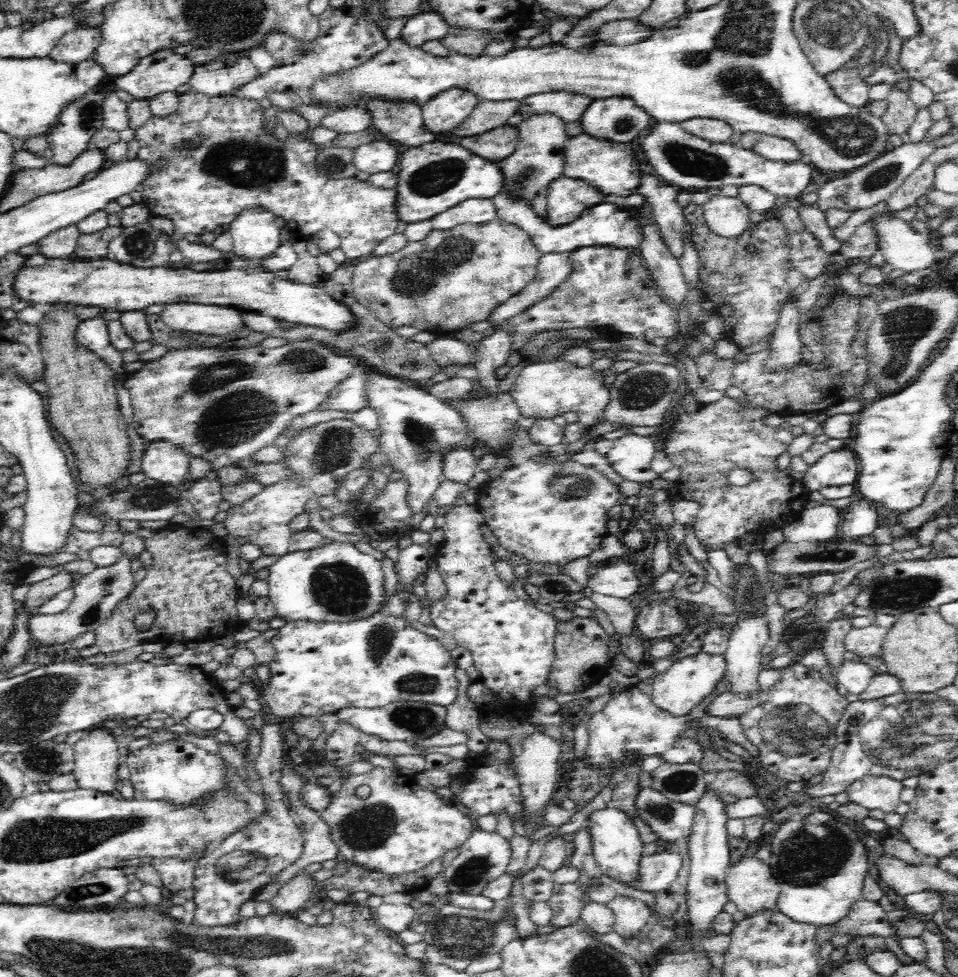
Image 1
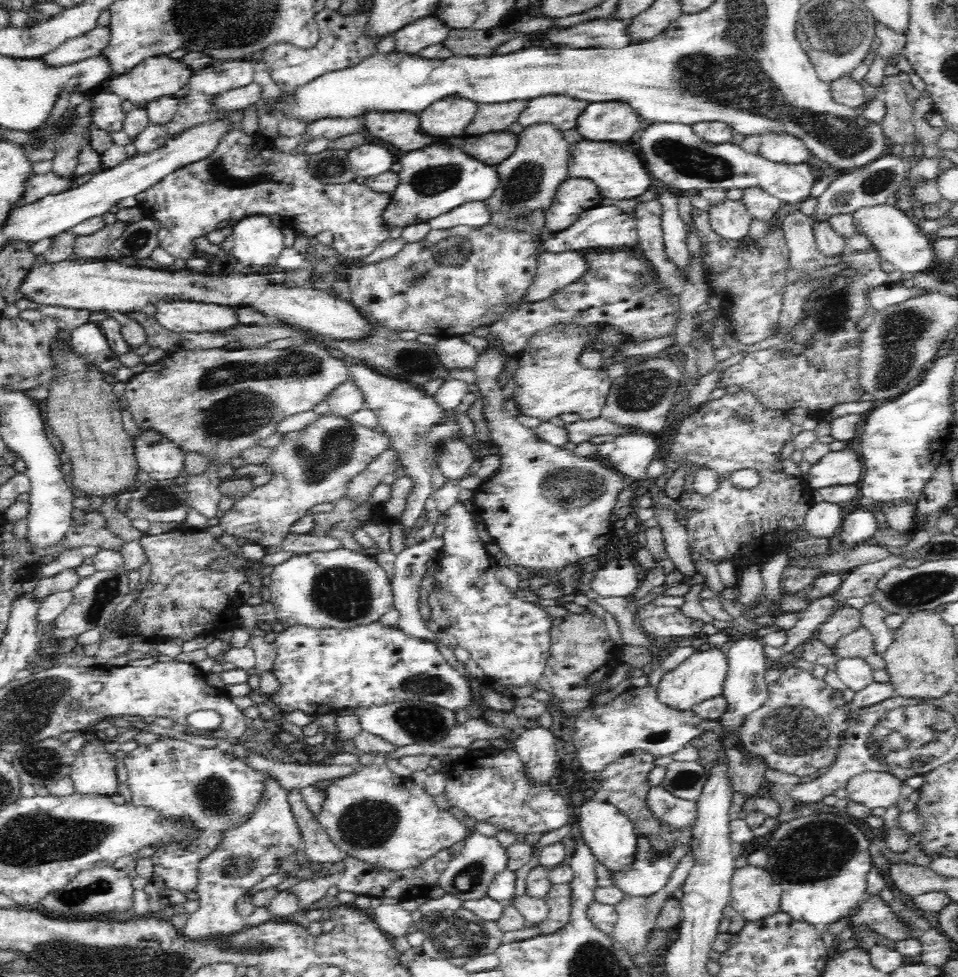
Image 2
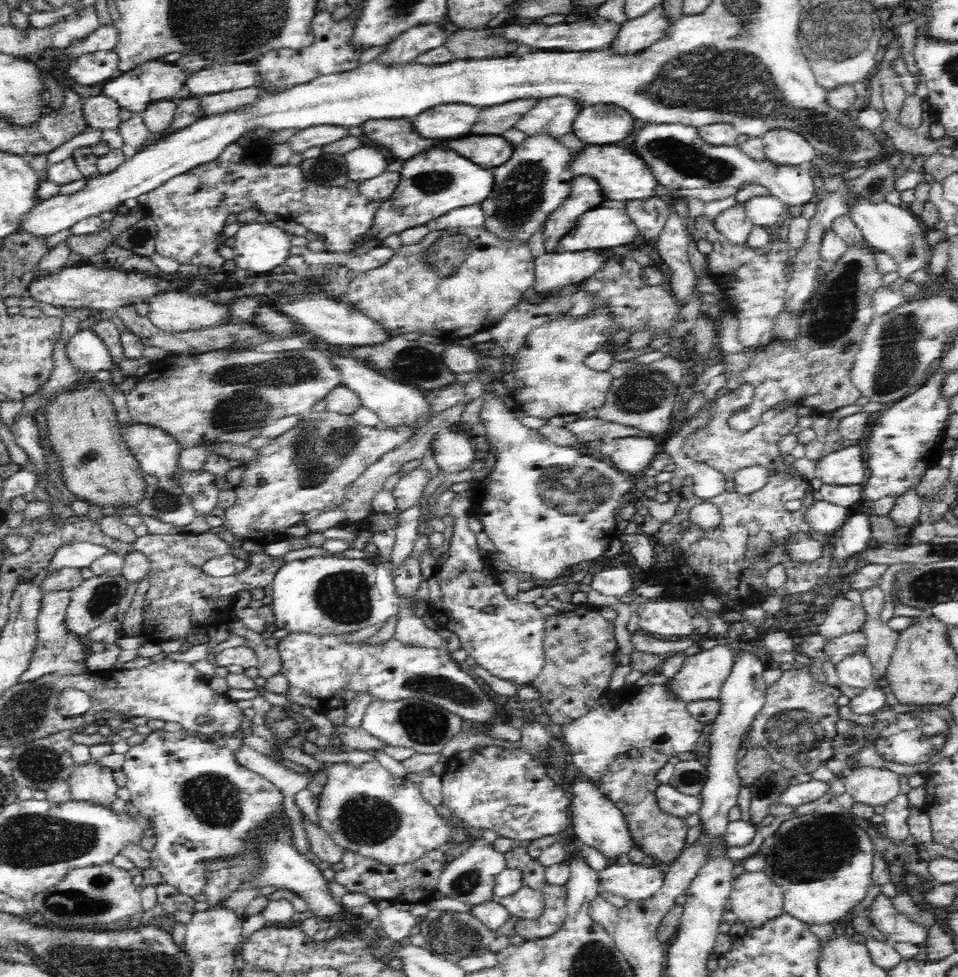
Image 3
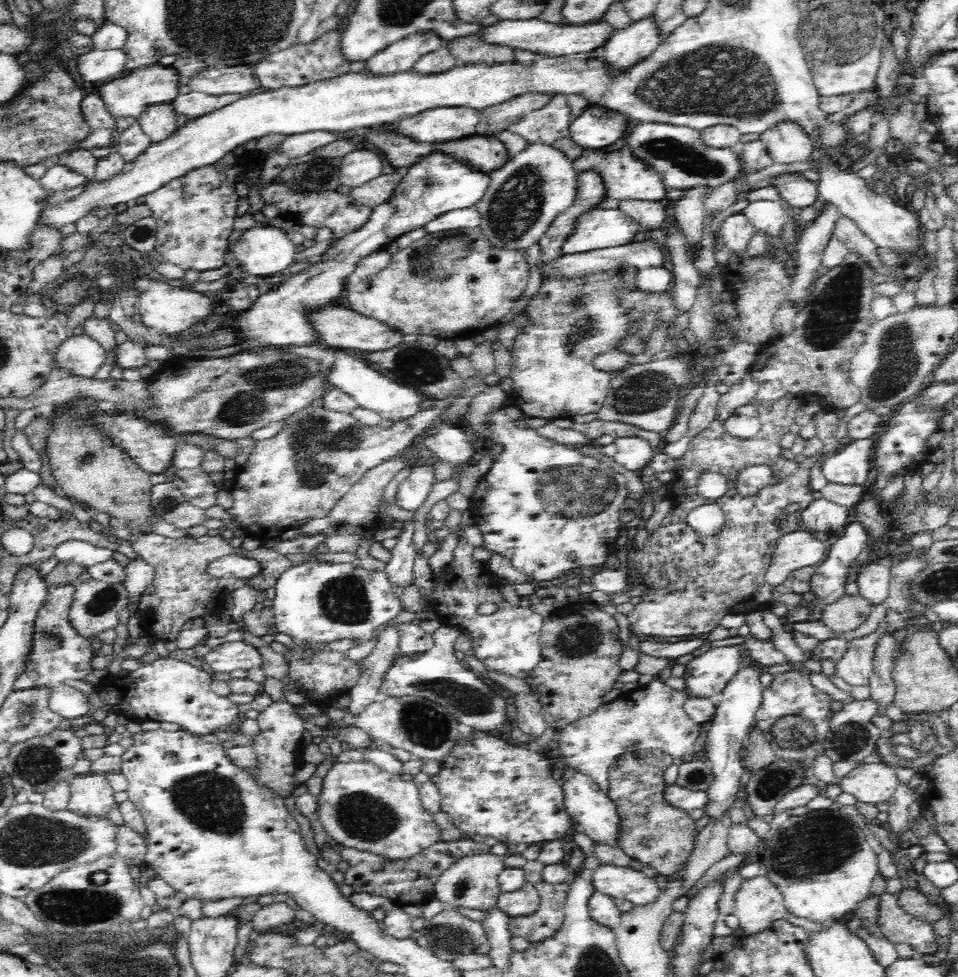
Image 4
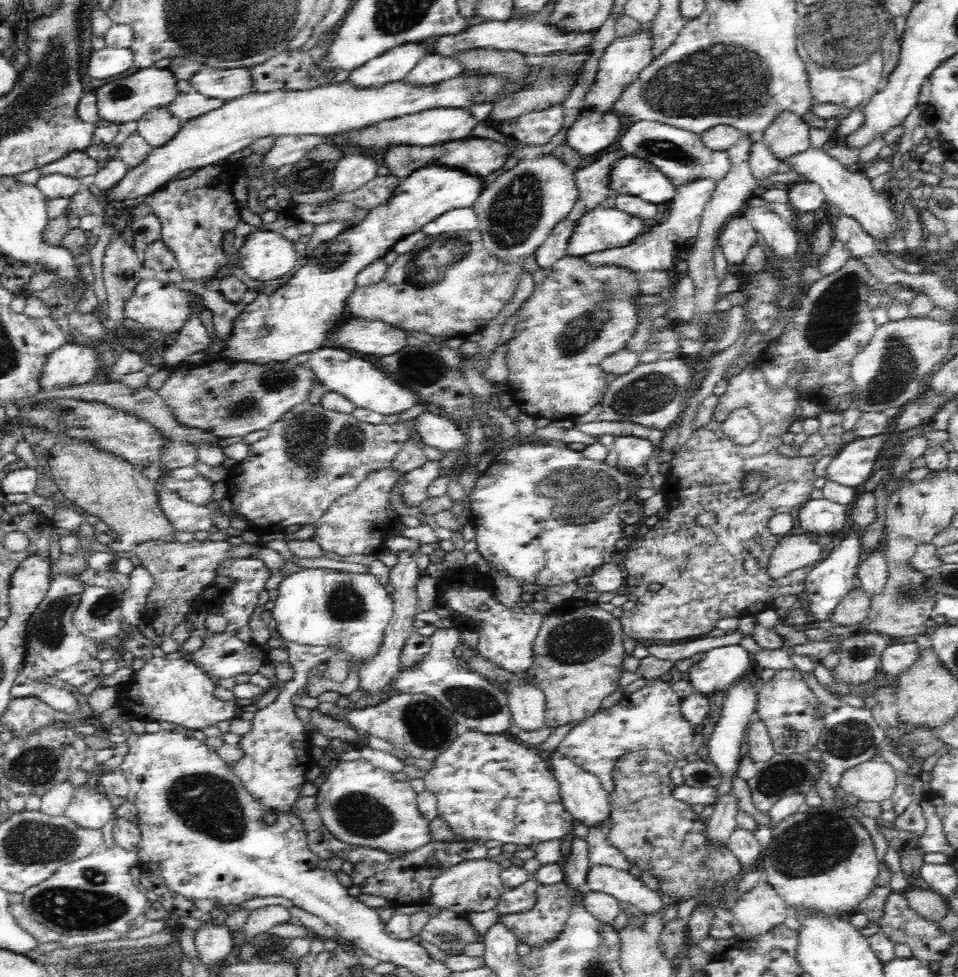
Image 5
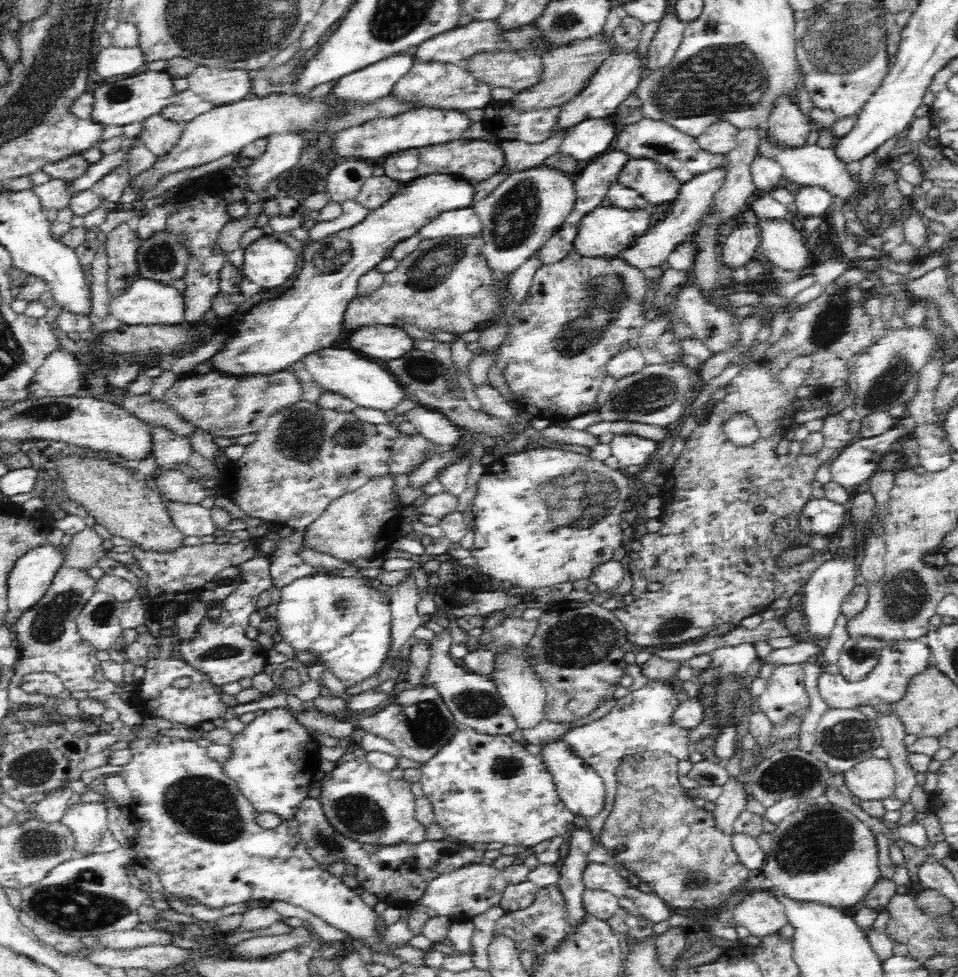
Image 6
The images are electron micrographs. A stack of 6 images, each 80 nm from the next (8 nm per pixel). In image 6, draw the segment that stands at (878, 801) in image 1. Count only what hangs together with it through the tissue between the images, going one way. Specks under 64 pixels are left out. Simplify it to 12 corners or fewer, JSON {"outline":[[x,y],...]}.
{"outline":[[884,758],[860,762],[844,774],[851,796],[884,800],[896,789]]}

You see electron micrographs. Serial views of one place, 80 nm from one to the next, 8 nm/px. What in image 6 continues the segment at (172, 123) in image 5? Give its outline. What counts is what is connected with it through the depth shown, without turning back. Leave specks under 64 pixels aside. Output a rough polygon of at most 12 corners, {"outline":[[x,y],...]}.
{"outline":[[159,114],[143,121],[140,137],[156,158],[166,158],[186,124]]}

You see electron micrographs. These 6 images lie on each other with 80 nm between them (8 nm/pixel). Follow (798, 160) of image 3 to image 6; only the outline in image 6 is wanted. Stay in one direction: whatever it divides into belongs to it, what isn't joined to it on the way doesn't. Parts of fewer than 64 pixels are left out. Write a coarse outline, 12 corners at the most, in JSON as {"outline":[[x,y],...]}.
{"outline":[[776,97],[767,136],[788,147],[806,145],[812,129],[798,103]]}

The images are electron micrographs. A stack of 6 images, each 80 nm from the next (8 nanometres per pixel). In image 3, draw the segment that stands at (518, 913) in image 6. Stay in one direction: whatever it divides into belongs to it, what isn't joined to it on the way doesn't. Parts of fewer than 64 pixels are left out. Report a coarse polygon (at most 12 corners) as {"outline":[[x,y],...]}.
{"outline":[[546,883],[544,910],[521,918],[511,931],[525,941],[560,930],[567,917],[567,887]]}

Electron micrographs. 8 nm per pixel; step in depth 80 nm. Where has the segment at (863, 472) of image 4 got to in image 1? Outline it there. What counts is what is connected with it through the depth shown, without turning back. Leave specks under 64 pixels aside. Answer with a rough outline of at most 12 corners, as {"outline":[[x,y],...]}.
{"outline":[[836,449],[809,465],[807,491],[856,485],[854,451]]}

